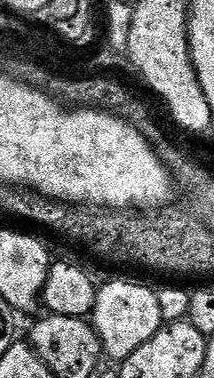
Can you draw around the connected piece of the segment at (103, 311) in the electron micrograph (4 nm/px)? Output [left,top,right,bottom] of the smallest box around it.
[89,280,165,362]

